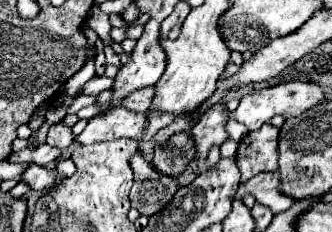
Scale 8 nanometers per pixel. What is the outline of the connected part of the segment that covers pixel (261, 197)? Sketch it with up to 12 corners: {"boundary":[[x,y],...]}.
{"boundary":[[258,173],[240,183],[242,199],[254,193],[272,213],[284,213],[294,199],[280,191],[280,173]]}

